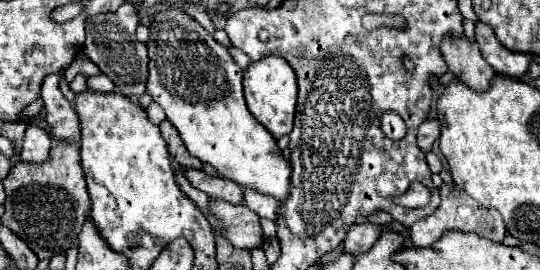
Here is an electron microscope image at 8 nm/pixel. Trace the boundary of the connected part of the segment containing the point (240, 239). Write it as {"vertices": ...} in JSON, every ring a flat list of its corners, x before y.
{"vertices":[[212,201,212,213,220,215,226,227,226,239,234,247,260,249,264,245,264,233,260,225,260,215,256,215,246,205,232,205,224,201]]}

